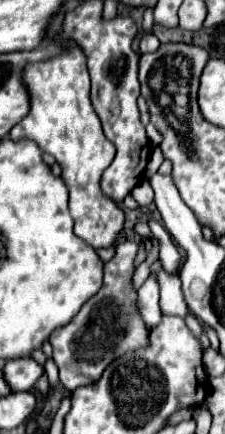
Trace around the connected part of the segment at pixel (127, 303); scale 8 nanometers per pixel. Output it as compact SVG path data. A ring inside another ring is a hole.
M136 242L116 244L114 258L104 264L104 282L98 294L92 296L68 324L56 328L50 336L54 360L60 370L60 382L68 392L74 392L78 386L94 384L112 360L128 350L148 344L148 326L136 312L136 292L132 288L136 252Z

